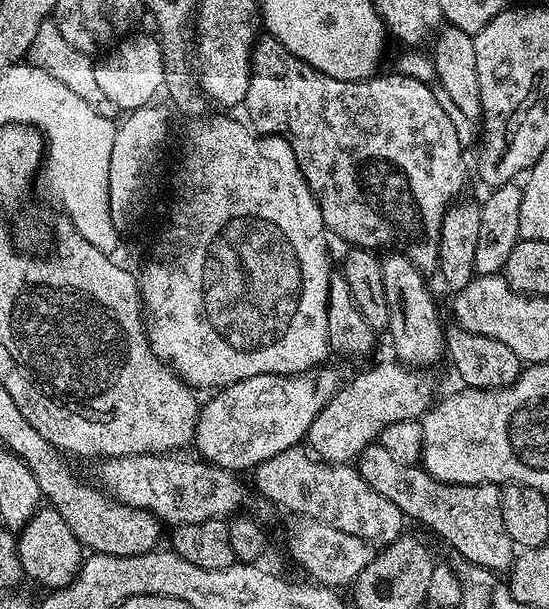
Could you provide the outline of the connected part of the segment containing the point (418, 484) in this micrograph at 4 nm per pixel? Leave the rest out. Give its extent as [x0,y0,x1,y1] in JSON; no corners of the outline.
[356,443,514,573]

